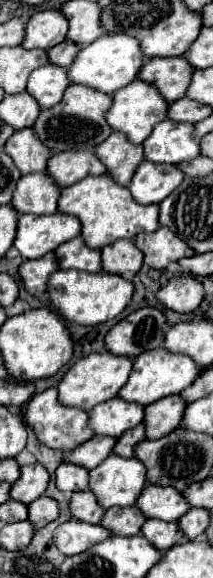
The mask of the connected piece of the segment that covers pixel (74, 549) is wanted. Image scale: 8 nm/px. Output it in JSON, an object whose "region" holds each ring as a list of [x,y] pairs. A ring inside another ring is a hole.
{"region":[[[74,518],[60,524],[54,532],[56,548],[60,548],[60,552],[64,552],[66,556],[82,554],[88,548],[104,542],[110,536],[112,536],[112,532],[108,528],[104,528],[100,524],[80,522],[80,520],[74,520]]]}

